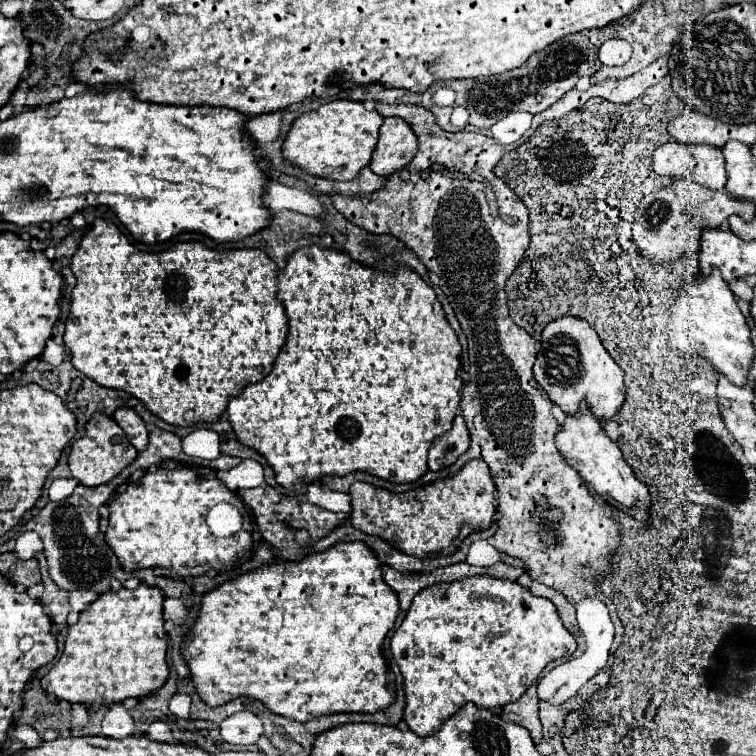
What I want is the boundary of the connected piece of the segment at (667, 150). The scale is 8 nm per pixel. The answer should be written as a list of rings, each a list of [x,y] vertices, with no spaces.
[[[670,140],[668,144],[662,144],[660,148],[654,150],[652,154],[652,172],[656,172],[658,176],[670,176],[670,178],[686,178],[692,180],[696,184],[702,184],[704,188],[710,190],[722,190],[726,186],[726,168],[724,168],[724,156],[720,148],[708,146],[708,144],[682,144],[682,142],[674,142]]]

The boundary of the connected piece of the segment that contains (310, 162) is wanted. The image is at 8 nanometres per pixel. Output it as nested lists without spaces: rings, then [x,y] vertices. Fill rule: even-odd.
[[[332,100],[318,110],[302,114],[290,128],[282,154],[294,166],[330,180],[354,180],[358,172],[370,164],[372,152],[378,144],[378,130],[382,116],[376,110],[366,110],[362,102]]]

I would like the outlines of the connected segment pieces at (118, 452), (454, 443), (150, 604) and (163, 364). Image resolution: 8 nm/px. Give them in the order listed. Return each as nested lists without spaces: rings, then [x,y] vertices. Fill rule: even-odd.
[[[94,414],[94,418],[86,424],[86,436],[74,442],[70,452],[70,472],[82,486],[102,486],[108,484],[112,478],[116,478],[126,466],[130,466],[136,460],[138,452],[132,448],[130,440],[124,436],[122,428],[104,414]]]
[[[458,414],[454,418],[452,430],[434,440],[434,446],[430,448],[430,454],[428,454],[428,468],[434,472],[448,468],[458,460],[458,456],[462,456],[468,450],[468,444],[470,444],[468,428],[462,414]]]
[[[140,584],[136,590],[122,588],[118,592],[110,590],[100,594],[98,600],[92,602],[88,610],[80,614],[78,622],[68,628],[68,638],[64,642],[64,652],[60,660],[40,680],[42,690],[70,704],[104,706],[104,704],[120,704],[126,698],[142,698],[162,688],[168,678],[168,664],[166,664],[168,640],[162,618],[162,602],[164,602],[164,592],[160,588],[150,588],[146,584]]]
[[[96,220],[88,234],[82,238],[80,248],[76,250],[72,258],[72,272],[78,280],[74,292],[72,292],[72,304],[70,304],[70,316],[66,320],[66,334],[64,334],[64,346],[72,352],[72,364],[76,370],[80,370],[84,376],[94,380],[100,386],[114,388],[114,390],[124,390],[132,396],[136,396],[152,414],[162,418],[166,424],[174,426],[196,426],[196,424],[210,424],[218,422],[220,416],[224,414],[228,400],[236,398],[248,384],[260,382],[266,378],[272,370],[272,364],[282,350],[286,336],[288,336],[288,318],[284,314],[284,306],[278,300],[278,286],[276,286],[276,276],[278,268],[276,264],[266,256],[262,250],[210,250],[202,242],[182,242],[174,246],[172,250],[160,252],[160,254],[148,254],[136,250],[128,238],[118,230],[116,224],[108,220]]]

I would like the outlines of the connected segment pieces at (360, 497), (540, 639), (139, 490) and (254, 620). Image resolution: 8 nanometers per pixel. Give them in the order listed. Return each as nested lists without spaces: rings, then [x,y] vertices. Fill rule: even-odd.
[[[482,460],[468,462],[454,478],[436,480],[434,484],[410,490],[406,494],[374,488],[366,482],[354,482],[350,488],[350,520],[354,528],[372,536],[380,536],[402,554],[426,558],[428,554],[446,550],[456,540],[464,540],[472,532],[488,530],[496,512],[494,490],[496,484],[492,480],[490,468]]]
[[[472,576],[452,584],[434,584],[418,592],[404,622],[394,632],[390,648],[404,676],[404,720],[414,734],[432,736],[444,720],[468,702],[474,702],[476,708],[492,710],[518,700],[538,680],[548,662],[574,654],[576,640],[564,628],[550,600],[536,598],[528,588],[510,580]]]
[[[176,468],[176,470],[148,470],[144,478],[110,502],[110,524],[104,534],[108,546],[114,550],[122,570],[132,572],[138,568],[168,568],[182,578],[202,576],[220,564],[234,564],[240,552],[254,546],[252,516],[236,492],[226,488],[214,470],[202,468]],[[218,502],[236,506],[244,516],[244,526],[234,536],[220,540],[206,526],[206,514]]]
[[[338,542],[330,550],[310,554],[300,562],[278,562],[272,566],[262,566],[254,572],[242,574],[242,576],[238,576],[230,582],[224,582],[222,586],[206,592],[202,598],[200,616],[198,616],[196,624],[192,626],[192,630],[188,632],[184,646],[182,646],[184,658],[188,662],[188,668],[192,672],[192,680],[194,680],[194,686],[196,686],[200,698],[208,706],[222,706],[234,698],[250,696],[250,698],[256,698],[262,704],[266,704],[266,708],[270,708],[274,714],[286,716],[290,720],[300,720],[300,722],[306,722],[306,720],[312,720],[312,718],[324,716],[324,714],[340,714],[340,712],[370,714],[370,712],[388,708],[394,702],[394,676],[388,676],[388,666],[382,656],[382,642],[398,618],[398,596],[382,580],[380,566],[382,566],[380,560],[374,556],[374,552],[370,548],[366,548],[366,544]]]

